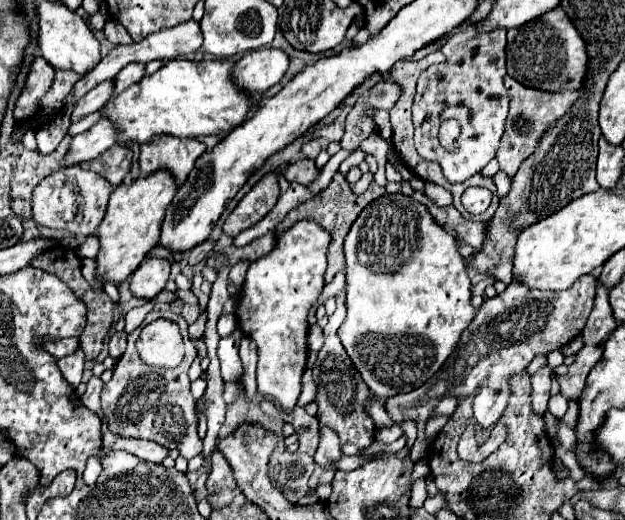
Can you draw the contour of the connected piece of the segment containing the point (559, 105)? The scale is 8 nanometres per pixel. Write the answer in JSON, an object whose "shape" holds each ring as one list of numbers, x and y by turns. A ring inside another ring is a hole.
{"shape":[[510,76,504,78,504,86,508,88,508,96,510,96,510,112,506,118,506,130,504,130,500,148,496,152,496,160,500,164,500,170,506,172,508,178,512,178,518,172,520,164,534,154,538,140,542,140,542,136,546,134,546,128,552,128,562,116,566,116,566,112,570,112,578,94,576,92,558,92,558,94,538,92,532,88,524,88,520,82,516,82]]}

